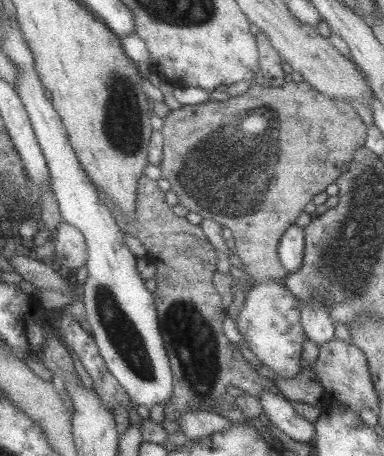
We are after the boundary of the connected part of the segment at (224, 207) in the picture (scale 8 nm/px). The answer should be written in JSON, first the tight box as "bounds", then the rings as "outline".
{"bounds":[160,80,366,293],"outline":[[[303,80],[285,82],[277,87],[251,82],[239,96],[181,105],[162,121],[160,178],[169,182],[170,191],[188,211],[230,229],[234,255],[241,260],[241,270],[248,276],[248,281],[237,281],[244,293],[261,281],[284,281],[286,271],[277,256],[279,238],[289,225],[295,223],[303,207],[315,195],[325,192],[326,187],[349,168],[353,153],[363,147],[366,137],[366,126],[347,101],[319,93]]]}

